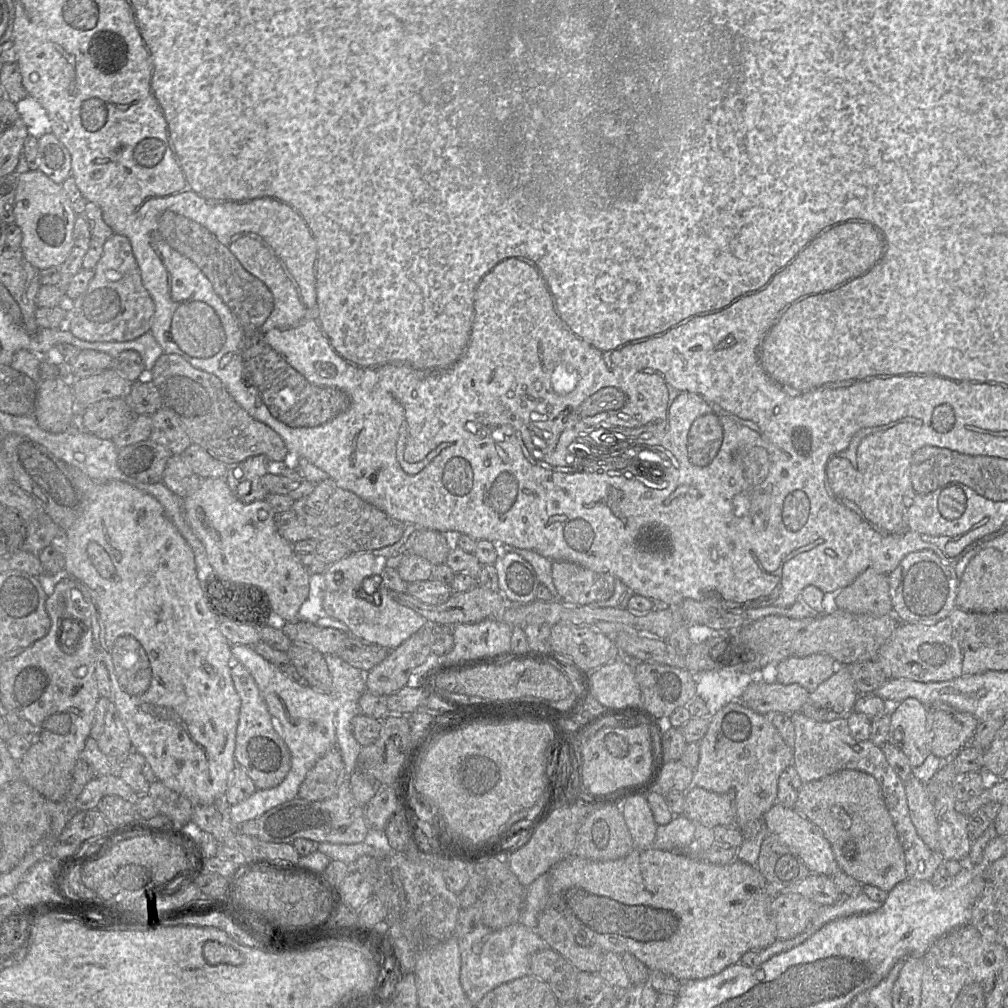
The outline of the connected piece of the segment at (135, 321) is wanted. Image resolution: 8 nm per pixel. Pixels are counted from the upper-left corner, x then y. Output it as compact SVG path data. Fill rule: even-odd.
M114 233L104 242L102 256L87 289L67 305L66 328L82 340L130 341L150 331L154 302L143 285L131 243L126 236Z

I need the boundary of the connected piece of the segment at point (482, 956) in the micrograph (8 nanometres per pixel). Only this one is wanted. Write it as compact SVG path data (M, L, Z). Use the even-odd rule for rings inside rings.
M519 922L499 930L479 924L472 932L458 938L458 946L461 957L460 983L474 1006L498 986L530 975L531 956L548 948L536 930Z

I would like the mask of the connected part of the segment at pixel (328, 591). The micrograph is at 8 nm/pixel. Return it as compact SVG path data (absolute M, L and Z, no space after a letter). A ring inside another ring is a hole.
M371 551L350 552L347 556L330 564L323 573L324 577L324 595L323 609L326 616L338 619L348 626L351 636L365 642L377 644L388 650L393 650L400 646L410 636L422 628L428 621L416 613L413 609L398 603L392 596L392 592L382 583L381 571L384 568L384 562L387 558L379 558L373 555ZM365 578L372 579L378 584L377 592L371 593L371 597L365 593L365 597L361 597L360 590L362 582Z

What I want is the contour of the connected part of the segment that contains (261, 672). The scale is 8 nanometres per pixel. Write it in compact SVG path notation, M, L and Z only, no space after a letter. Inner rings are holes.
M243 644L232 645L231 652L235 662L241 663L253 676L272 716L273 725L276 723L281 725L280 736L291 755L291 768L278 786L264 790L258 789L249 798L230 806L232 822L241 825L298 797L300 785L308 771L324 754L335 747L335 705L330 693L320 692L309 685L298 684L258 654L254 647Z

